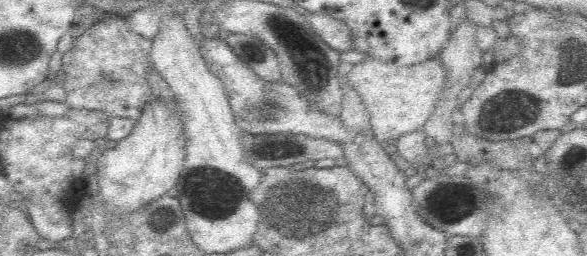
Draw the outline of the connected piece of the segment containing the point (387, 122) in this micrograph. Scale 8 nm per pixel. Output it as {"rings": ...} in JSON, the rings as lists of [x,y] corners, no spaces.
{"rings":[[[365,55],[359,64],[355,64],[351,71],[345,73],[345,81],[349,81],[370,112],[372,135],[382,144],[395,142],[403,134],[413,132],[427,122],[443,93],[445,78],[445,67],[437,57],[411,66],[399,66],[395,62],[383,62],[374,56]]]}

